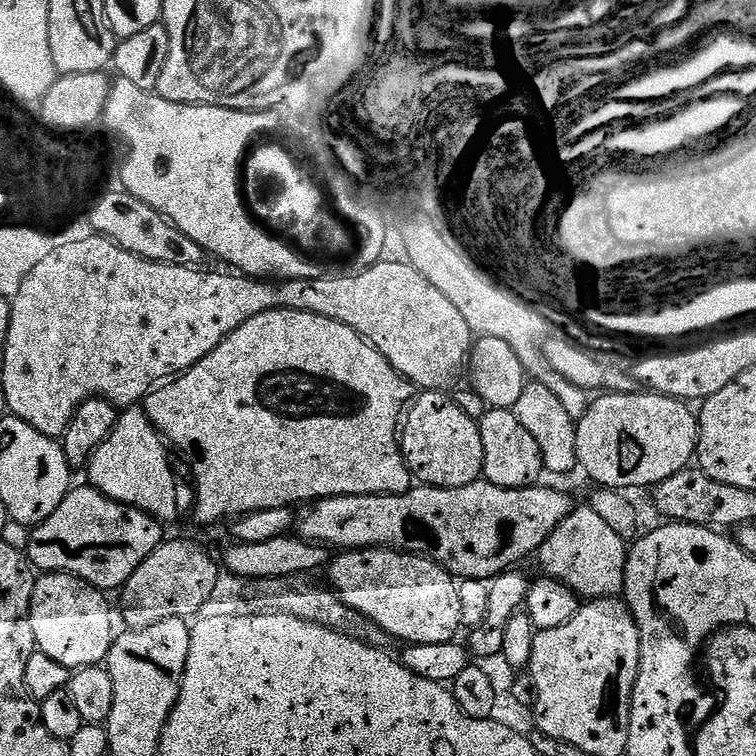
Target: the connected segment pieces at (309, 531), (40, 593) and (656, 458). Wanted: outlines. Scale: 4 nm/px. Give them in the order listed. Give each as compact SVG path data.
M479 479L470 486L461 488L430 488L427 486L413 487L410 492L403 492L401 496L329 496L313 503L312 508L305 516L301 515L298 520L298 535L301 540L307 540L310 544L319 544L335 550L359 550L362 548L390 548L398 552L411 552L418 556L425 556L428 560L438 562L449 574L460 580L486 580L491 581L500 575L515 569L519 560L524 560L528 555L539 553L540 548L550 538L550 534L560 523L564 521L574 510L574 503L564 492L559 492L556 488L544 488L545 486L533 486L530 488L503 488L494 486L486 479Z
M45 572L39 577L32 595L32 625L36 647L42 654L54 658L54 662L62 662L69 670L94 668L103 665L112 648L114 631L112 632L112 608L101 589L88 584L82 578L71 576L68 572Z
M637 390L634 392L609 392L600 394L589 403L588 409L583 416L575 421L577 432L577 462L590 479L604 490L629 490L628 488L648 488L662 483L666 478L670 478L674 474L678 474L683 468L689 467L693 463L696 454L696 439L700 437L700 425L698 416L695 411L692 412L687 403L682 400L675 400L669 396L660 396L657 392L649 392L647 390Z

